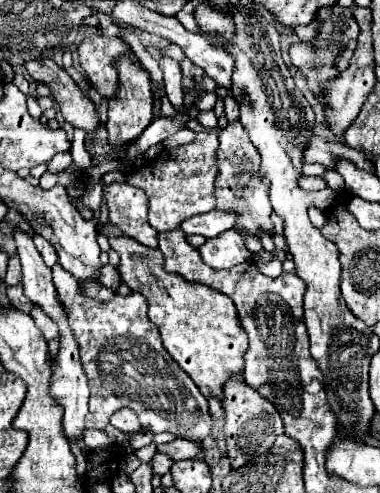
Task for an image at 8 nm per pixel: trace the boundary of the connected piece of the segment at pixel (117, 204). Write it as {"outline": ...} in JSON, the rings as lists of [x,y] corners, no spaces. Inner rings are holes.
{"outline":[[[112,183],[104,187],[104,201],[110,209],[108,225],[100,225],[98,231],[106,237],[132,237],[146,247],[158,247],[158,231],[152,231],[148,223],[148,195],[128,183]]]}

